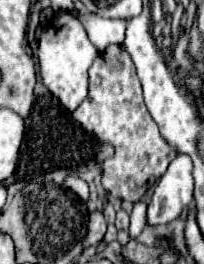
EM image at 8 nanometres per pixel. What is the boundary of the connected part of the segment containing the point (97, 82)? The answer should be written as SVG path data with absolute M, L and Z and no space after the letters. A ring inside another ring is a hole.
M112 44L100 52L88 74L90 92L72 112L72 118L102 142L110 142L116 150L114 156L104 162L102 172L102 186L108 194L120 200L138 202L166 172L168 164L176 158L176 150L162 138L158 124L146 110L136 68L122 44Z

